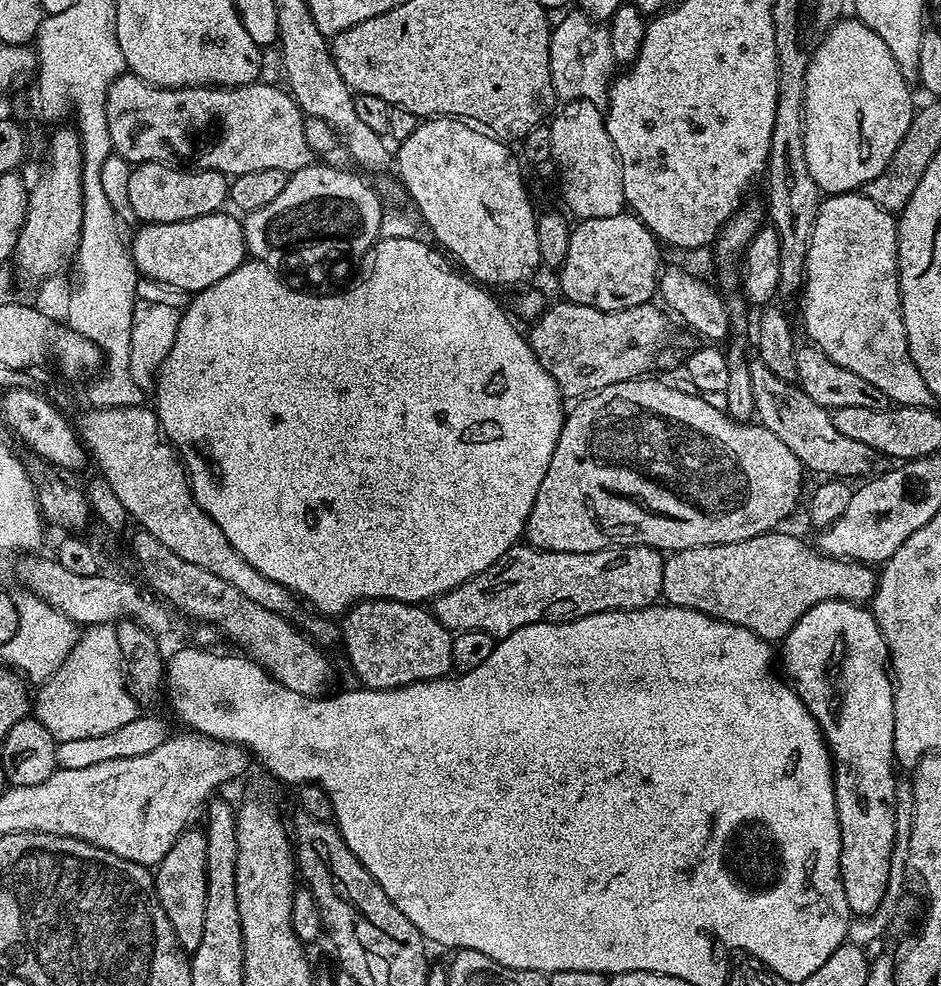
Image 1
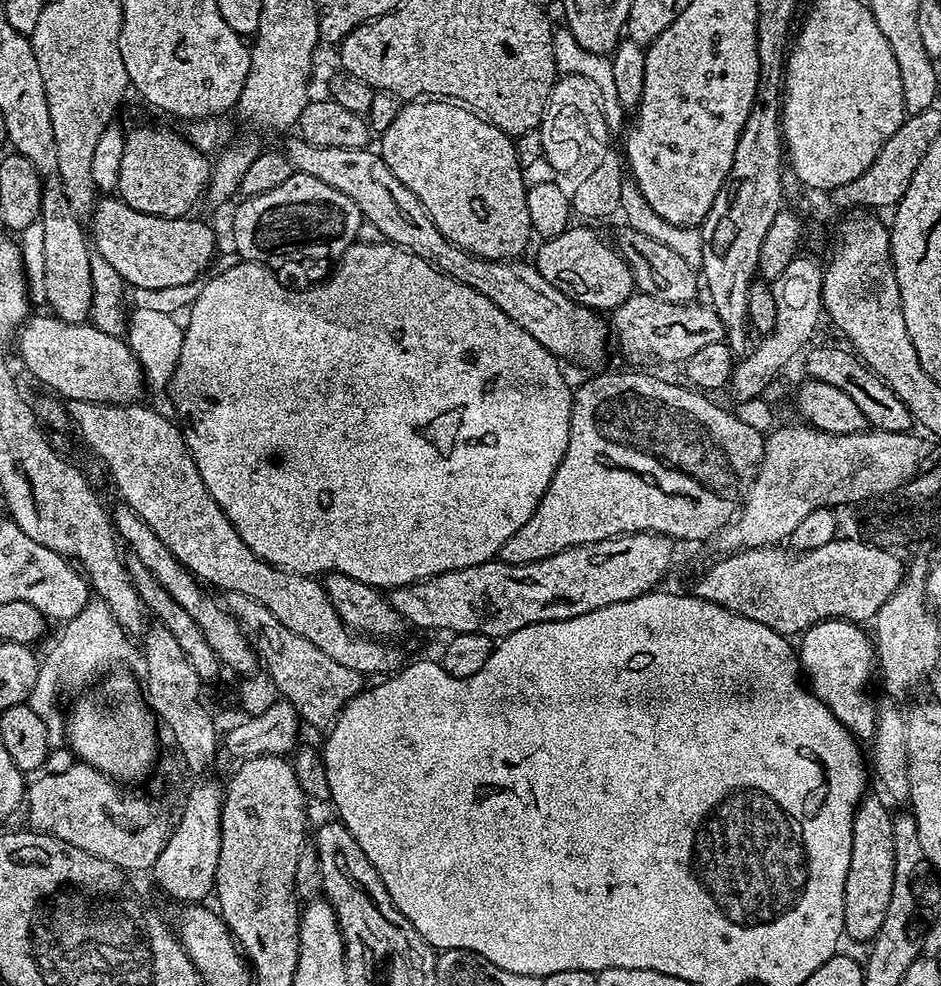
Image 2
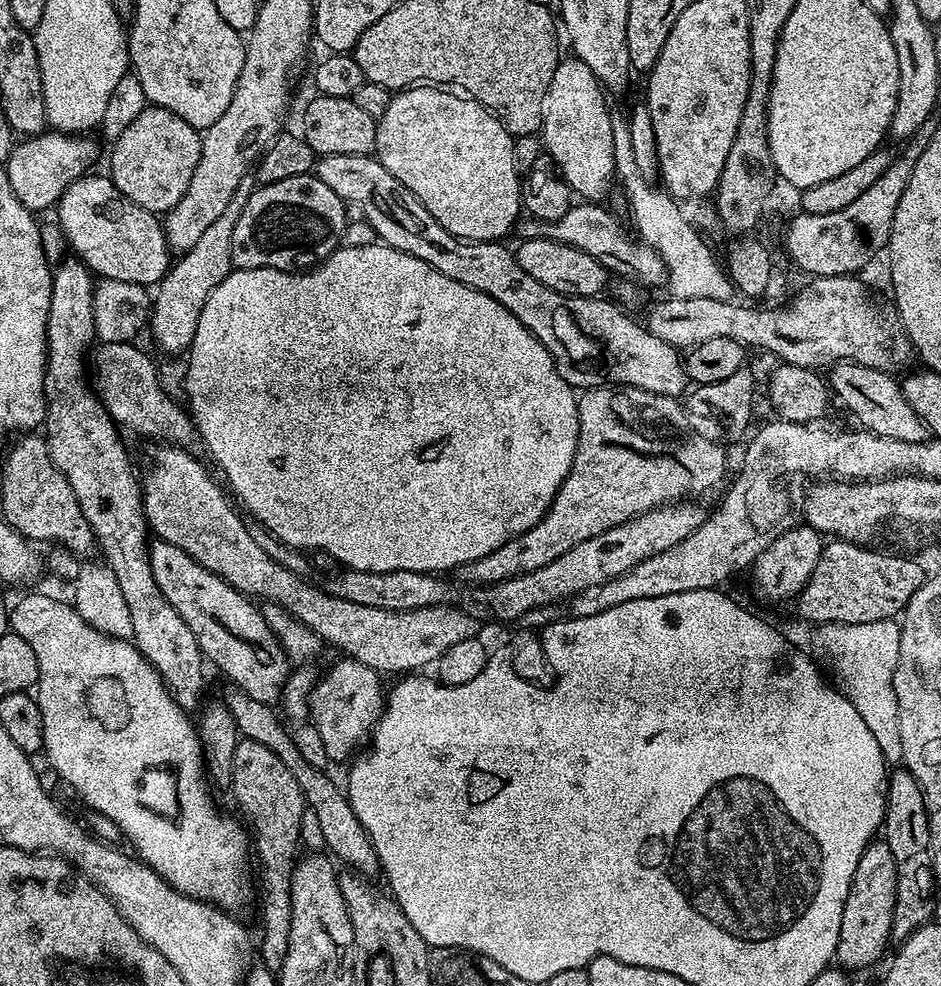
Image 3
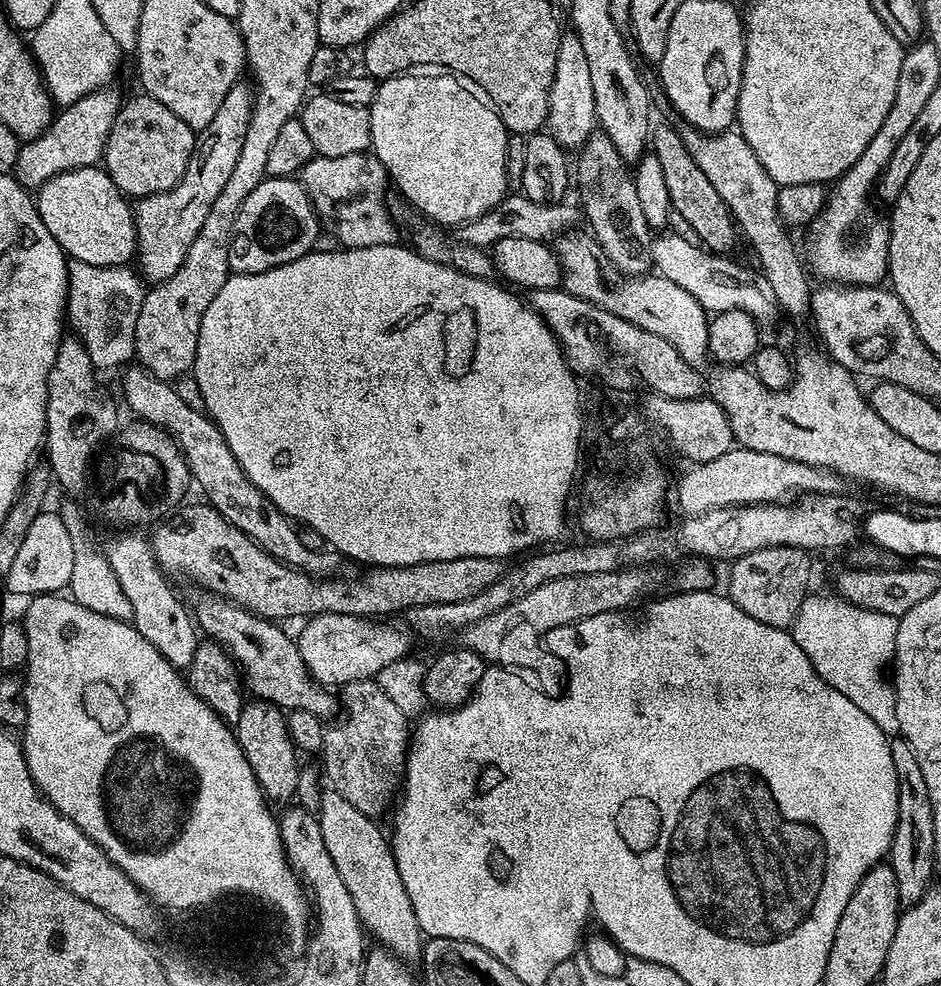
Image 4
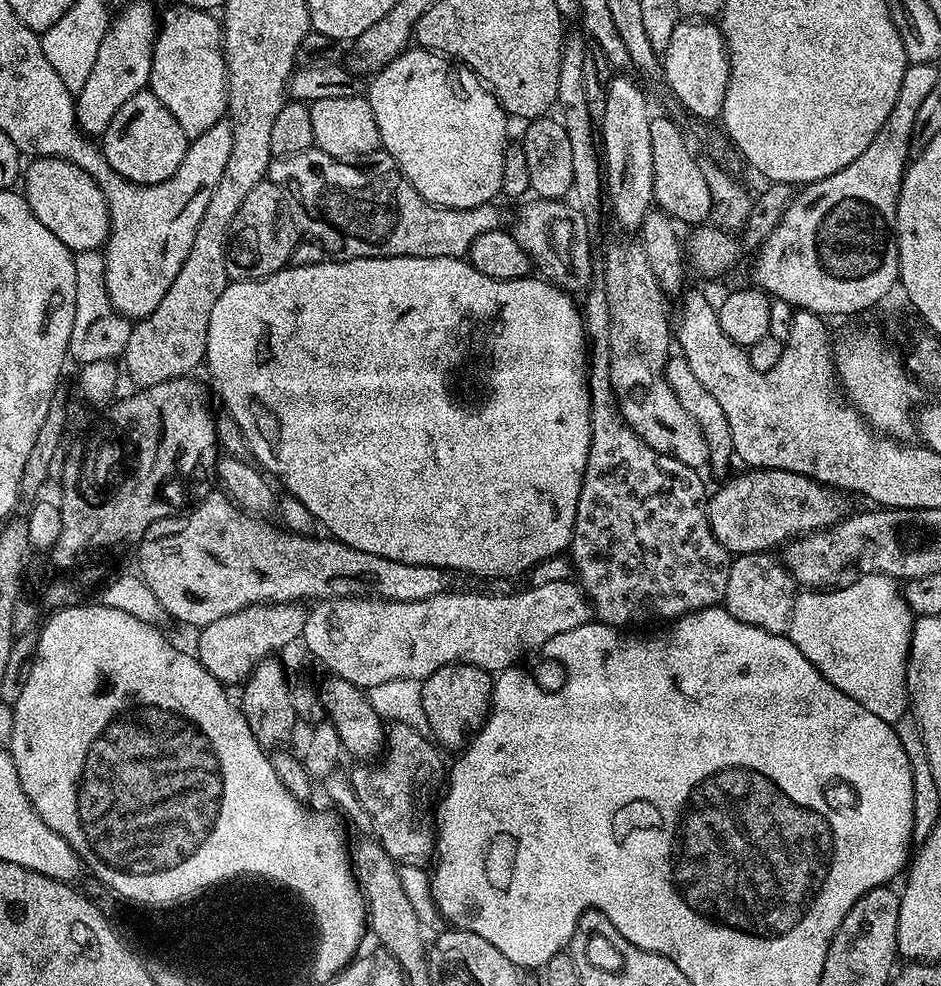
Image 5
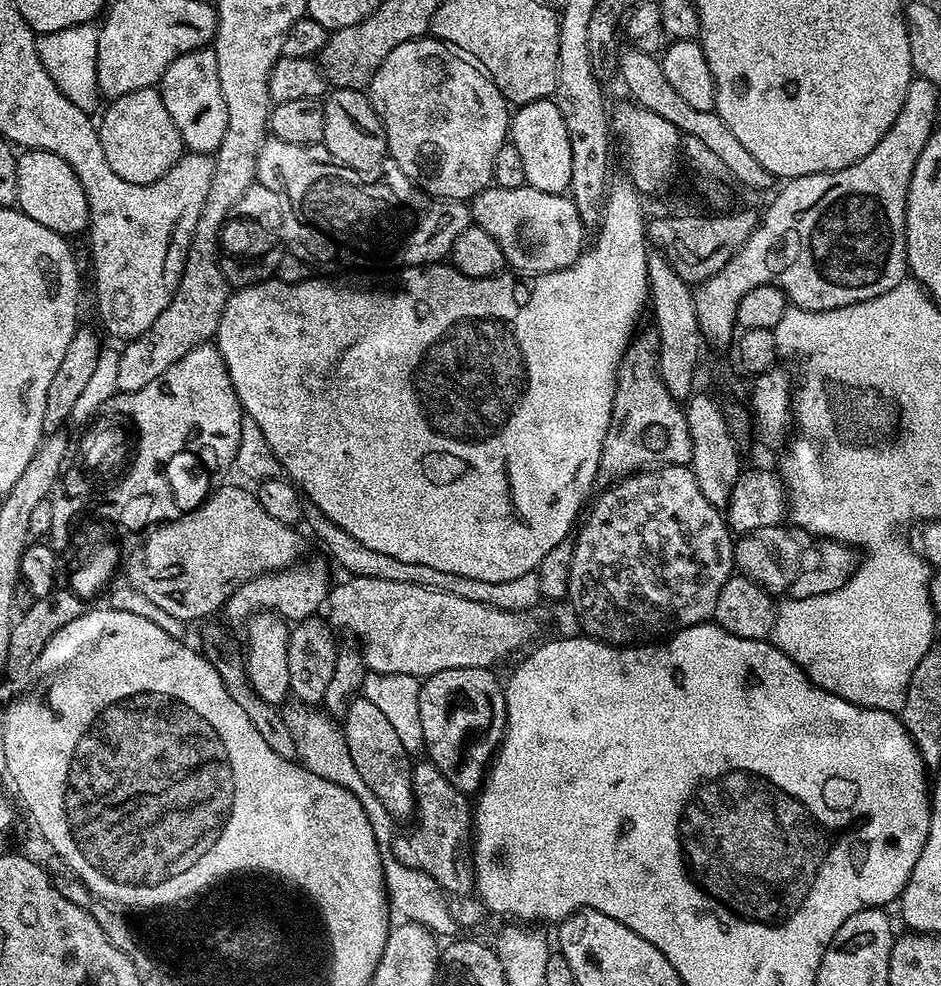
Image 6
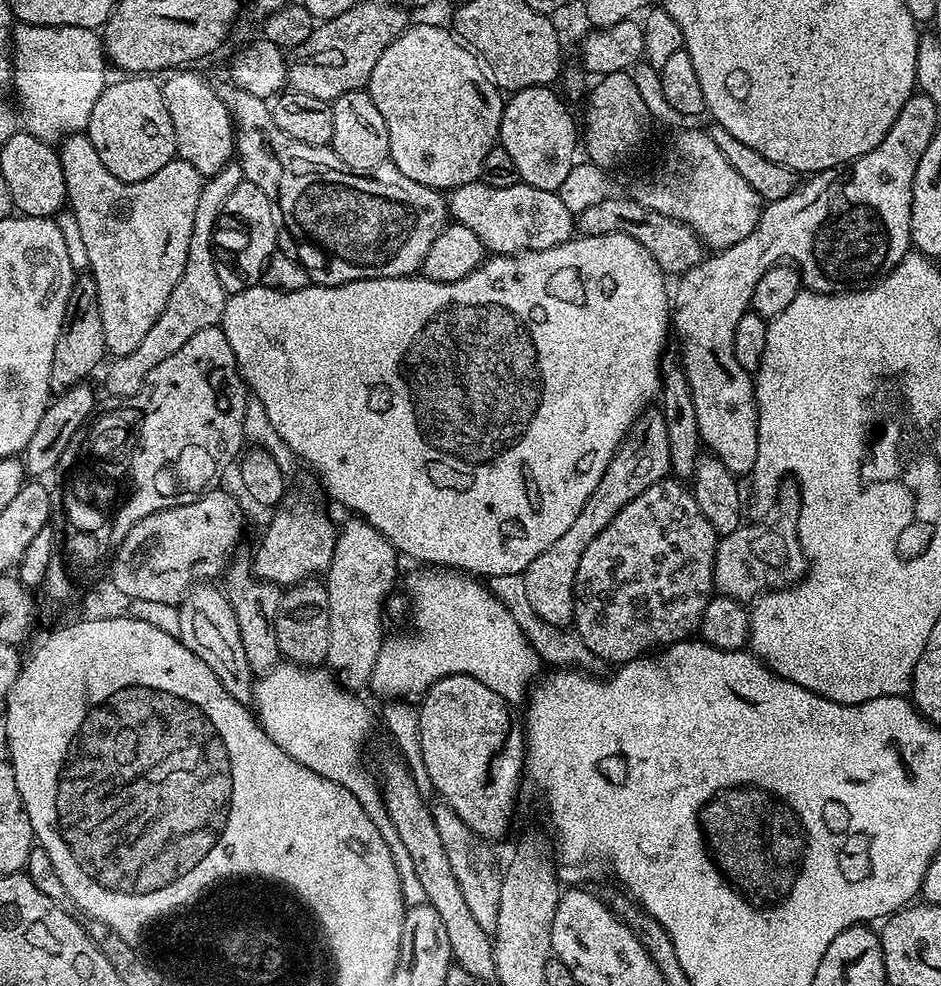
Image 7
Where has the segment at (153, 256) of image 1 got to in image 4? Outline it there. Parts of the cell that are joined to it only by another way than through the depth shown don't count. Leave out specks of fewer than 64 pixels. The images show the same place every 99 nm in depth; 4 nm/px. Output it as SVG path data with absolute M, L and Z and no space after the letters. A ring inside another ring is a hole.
M103 167L75 168L50 178L35 193L36 209L58 246L71 259L90 263L91 266L118 267L127 265L136 255L136 218L129 197L114 186Z

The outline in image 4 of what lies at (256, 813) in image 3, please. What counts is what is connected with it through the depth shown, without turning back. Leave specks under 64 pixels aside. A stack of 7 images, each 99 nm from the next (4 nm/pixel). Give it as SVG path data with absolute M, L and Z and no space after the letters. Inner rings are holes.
M249 699L234 725L234 731L242 754L246 762L250 762L250 770L254 770L254 778L260 783L265 797L272 802L290 799L300 784L300 764L296 761L298 749L288 733L285 713L270 700Z

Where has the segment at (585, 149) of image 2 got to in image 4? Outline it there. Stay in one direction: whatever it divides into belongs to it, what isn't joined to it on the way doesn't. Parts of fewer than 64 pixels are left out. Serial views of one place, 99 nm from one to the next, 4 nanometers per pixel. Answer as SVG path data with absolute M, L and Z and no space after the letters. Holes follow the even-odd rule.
M571 28L563 29L560 33L558 57L555 62L554 82L551 86L550 106L548 107L548 130L560 145L566 150L583 147L590 134L596 130L598 121L596 118L596 103L594 102L594 90L591 85L590 62L587 61L586 50L582 47L582 40L576 31Z

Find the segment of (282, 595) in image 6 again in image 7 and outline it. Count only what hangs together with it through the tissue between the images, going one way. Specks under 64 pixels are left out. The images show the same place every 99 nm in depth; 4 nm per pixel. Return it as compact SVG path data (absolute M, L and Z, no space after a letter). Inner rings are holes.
M292 490L271 514L264 541L256 548L256 560L251 561L257 577L277 586L293 586L327 573L334 558L338 528L335 523L332 525L323 506L314 497Z

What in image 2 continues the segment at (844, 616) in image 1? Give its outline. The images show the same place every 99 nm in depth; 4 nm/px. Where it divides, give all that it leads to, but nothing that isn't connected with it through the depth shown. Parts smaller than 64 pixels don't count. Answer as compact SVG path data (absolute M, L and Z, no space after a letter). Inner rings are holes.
M819 620L813 628L807 628L798 640L800 670L807 687L822 701L826 707L846 726L857 741L868 742L876 734L877 701L872 701L868 693L868 683L874 680L874 644L864 633L865 629L848 620ZM865 798L856 808L856 817L852 823L850 870L846 870L844 887L844 936L864 942L871 942L878 934L886 919L886 909L890 906L894 890L893 813L888 812L889 805L883 799L880 800Z

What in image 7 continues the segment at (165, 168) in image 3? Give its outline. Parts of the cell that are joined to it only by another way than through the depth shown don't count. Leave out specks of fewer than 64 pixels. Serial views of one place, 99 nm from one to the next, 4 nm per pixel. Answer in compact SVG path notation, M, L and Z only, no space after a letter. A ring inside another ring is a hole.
M128 74L124 80L109 83L94 102L94 110L88 119L86 135L94 142L102 166L122 182L142 182L150 174L158 174L166 162L177 159L174 122L170 122L170 110L166 110L164 89L155 84L148 74Z

